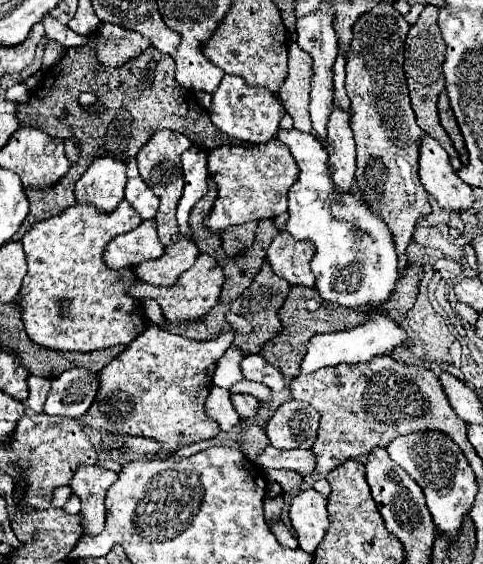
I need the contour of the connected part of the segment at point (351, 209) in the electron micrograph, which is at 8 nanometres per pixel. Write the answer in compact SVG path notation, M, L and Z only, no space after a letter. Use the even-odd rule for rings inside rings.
M278 128L274 138L290 148L300 170L298 180L288 190L290 218L286 230L296 240L310 240L316 246L312 272L320 296L352 308L386 302L398 282L398 254L390 228L358 194L336 192L332 174L328 172L328 152L312 134L296 128Z

